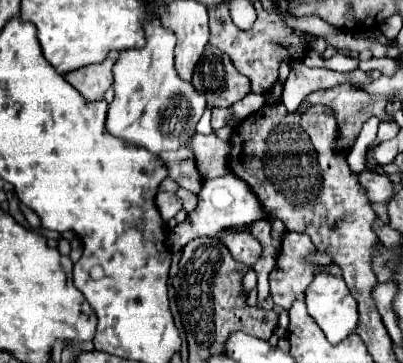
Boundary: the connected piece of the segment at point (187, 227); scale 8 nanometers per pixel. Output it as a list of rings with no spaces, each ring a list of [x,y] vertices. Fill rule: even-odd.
[[[225,174],[203,182],[203,188],[197,194],[197,198],[197,208],[187,214],[187,220],[167,232],[167,246],[173,252],[179,252],[185,244],[189,244],[195,238],[217,236],[219,232],[225,232],[229,228],[245,228],[255,220],[263,220],[263,208],[259,206],[259,200],[255,200],[251,188],[245,186],[245,182],[241,178],[235,178],[233,174]]]

